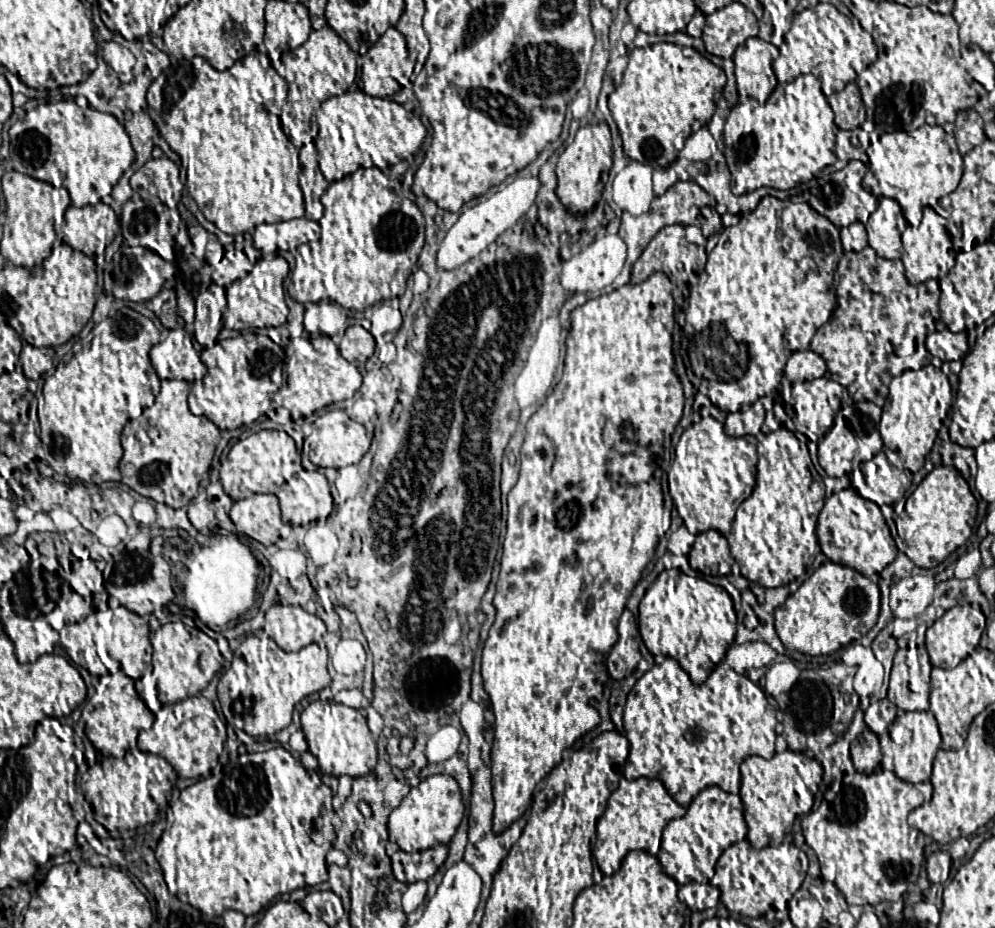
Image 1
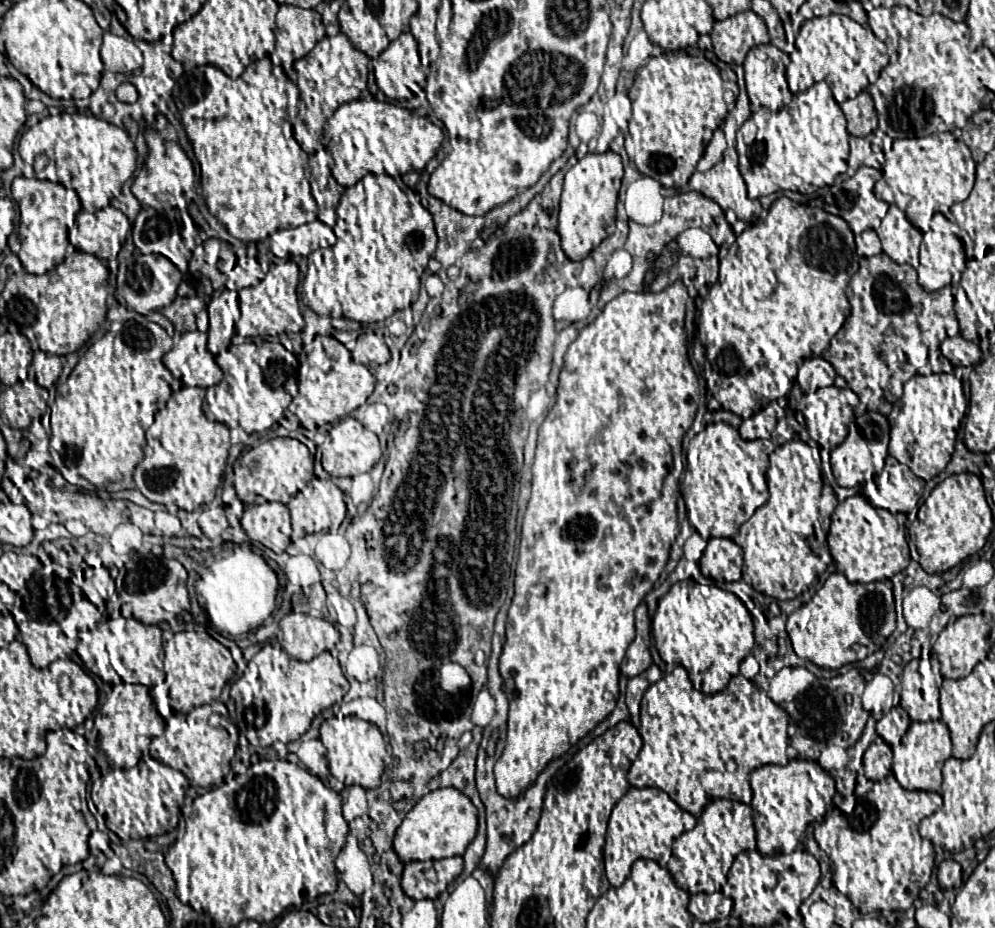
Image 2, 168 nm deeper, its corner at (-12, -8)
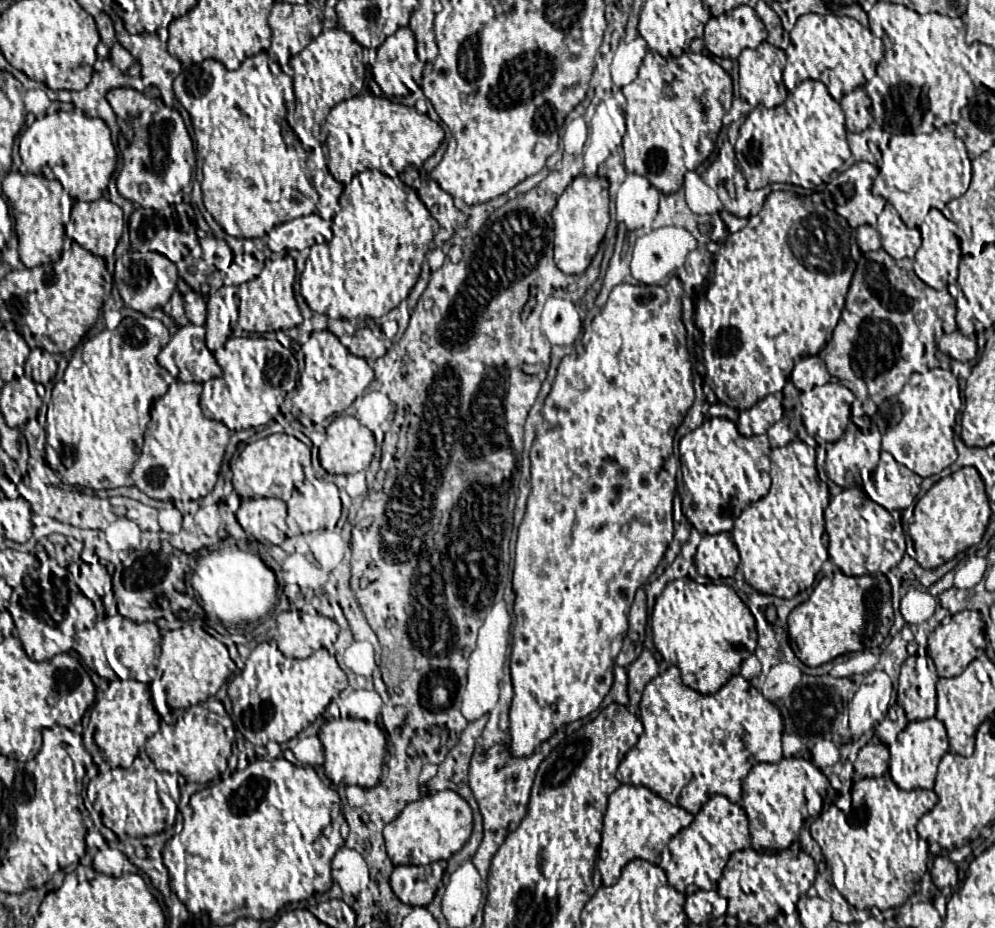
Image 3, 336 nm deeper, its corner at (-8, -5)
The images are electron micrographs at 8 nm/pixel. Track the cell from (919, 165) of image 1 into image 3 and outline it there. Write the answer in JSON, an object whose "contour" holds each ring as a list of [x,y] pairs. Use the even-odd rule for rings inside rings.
{"contour":[[[948,127],[936,129],[928,135],[894,135],[883,129],[882,136],[870,137],[870,141],[882,151],[879,173],[872,184],[872,193],[888,200],[900,213],[908,227],[920,227],[928,211],[944,209],[948,201],[966,193],[972,178],[972,164],[964,142]]]}

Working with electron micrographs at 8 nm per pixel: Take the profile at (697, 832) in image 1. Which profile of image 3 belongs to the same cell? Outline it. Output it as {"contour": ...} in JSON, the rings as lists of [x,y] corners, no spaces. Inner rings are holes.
{"contour":[[[712,795],[708,803],[694,817],[692,825],[682,829],[671,839],[660,857],[660,867],[668,875],[668,883],[680,893],[688,895],[698,889],[711,890],[717,888],[718,879],[730,855],[740,849],[750,847],[748,835],[748,817],[738,803],[728,801],[724,795]]]}

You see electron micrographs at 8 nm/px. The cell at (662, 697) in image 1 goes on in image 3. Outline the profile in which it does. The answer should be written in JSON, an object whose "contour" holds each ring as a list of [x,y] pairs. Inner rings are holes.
{"contour":[[[676,667],[652,679],[640,701],[644,733],[626,753],[617,779],[642,785],[664,801],[696,815],[712,795],[724,795],[732,803],[741,799],[742,781],[762,761],[782,759],[782,717],[776,705],[766,701],[742,675],[734,675],[718,693],[700,695],[686,687]]]}

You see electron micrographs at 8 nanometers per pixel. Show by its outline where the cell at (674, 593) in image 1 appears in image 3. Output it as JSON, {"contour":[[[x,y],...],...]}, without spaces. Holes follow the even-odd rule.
{"contour":[[[676,579],[666,585],[652,611],[654,647],[664,661],[676,665],[682,681],[702,693],[716,693],[730,677],[740,673],[740,665],[756,649],[756,619],[728,585],[700,585],[692,579]]]}

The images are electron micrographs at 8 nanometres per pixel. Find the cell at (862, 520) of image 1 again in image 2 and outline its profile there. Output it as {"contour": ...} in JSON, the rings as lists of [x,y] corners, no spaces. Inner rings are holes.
{"contour":[[[862,494],[846,498],[836,506],[828,530],[828,546],[838,572],[842,572],[850,582],[868,584],[886,580],[902,572],[910,562],[908,542],[904,532],[898,528],[894,514],[870,506]]]}

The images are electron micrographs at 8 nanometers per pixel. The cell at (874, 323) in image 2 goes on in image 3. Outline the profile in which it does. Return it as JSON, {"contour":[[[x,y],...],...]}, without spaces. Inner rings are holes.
{"contour":[[[878,249],[870,255],[864,253],[858,261],[850,291],[846,295],[846,307],[842,311],[842,317],[834,329],[832,339],[818,355],[826,363],[830,375],[838,377],[840,383],[856,395],[856,401],[852,403],[854,413],[870,415],[884,399],[902,391],[914,371],[926,373],[928,369],[935,367],[951,370],[951,358],[938,350],[937,342],[944,334],[957,329],[955,316],[955,300],[947,288],[935,290],[926,287],[926,283],[922,283],[914,275],[910,259],[902,259],[902,263],[898,263],[884,249]]]}

